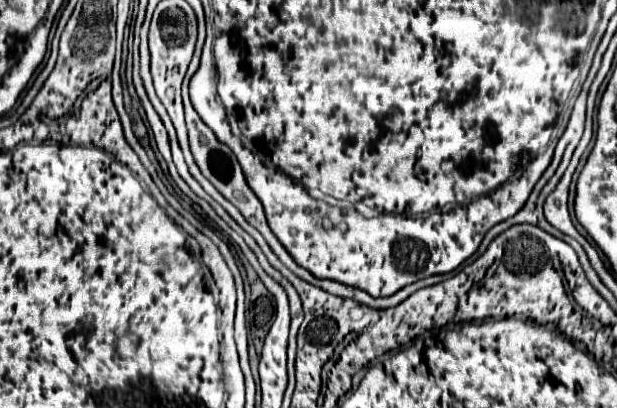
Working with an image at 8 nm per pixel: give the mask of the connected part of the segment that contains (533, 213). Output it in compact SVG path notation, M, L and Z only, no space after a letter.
M536 186L534 188L534 192L530 194L530 198L528 198L528 202L524 204L524 208L516 214L516 216L512 216L512 218L508 218L508 220L504 220L504 222L500 222L498 226L494 226L488 234L502 234L504 230L508 230L510 226L514 226L514 224L534 224L534 226L538 226L538 228L542 228L542 230L546 230L548 234L552 234L552 236L556 236L556 238L560 238L560 240L564 240L564 242L568 243L574 250L578 250L578 248L582 248L582 246L573 238L566 236L564 238L564 234L562 232L558 232L554 226L550 226L548 222L546 222L546 218L544 218L544 214L542 214L542 204L544 204L544 200L542 200L542 186Z

